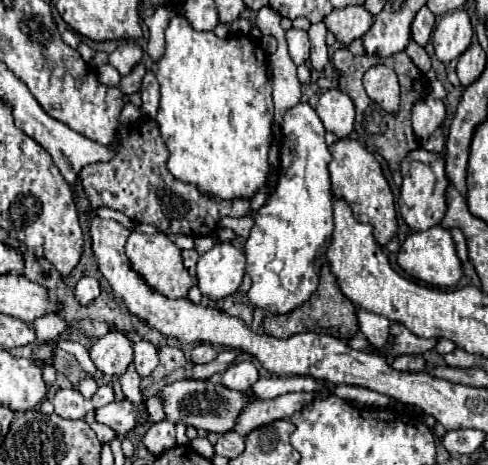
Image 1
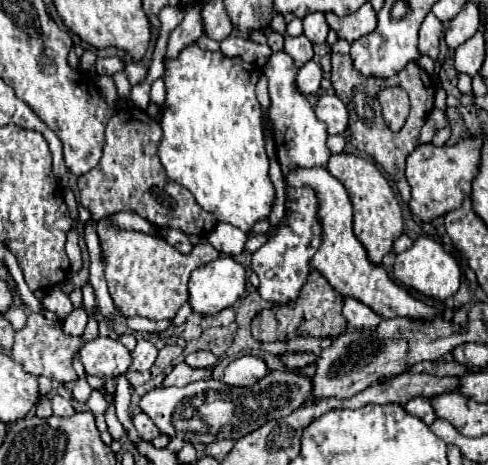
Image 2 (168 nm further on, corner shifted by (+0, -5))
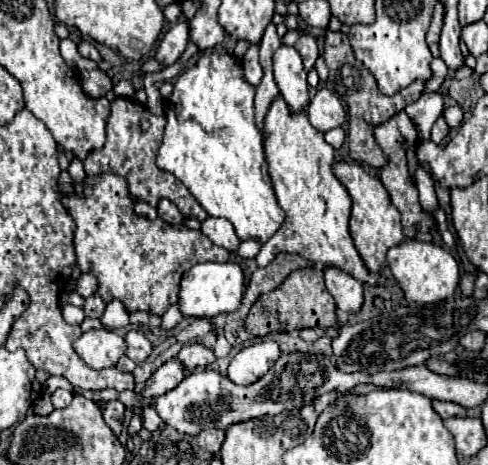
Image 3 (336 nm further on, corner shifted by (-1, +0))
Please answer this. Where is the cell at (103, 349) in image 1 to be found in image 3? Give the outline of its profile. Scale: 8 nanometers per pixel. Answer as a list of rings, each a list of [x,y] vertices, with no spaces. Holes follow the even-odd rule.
[[[90,330],[74,342],[76,354],[94,370],[112,368],[126,352],[126,342],[112,330]]]

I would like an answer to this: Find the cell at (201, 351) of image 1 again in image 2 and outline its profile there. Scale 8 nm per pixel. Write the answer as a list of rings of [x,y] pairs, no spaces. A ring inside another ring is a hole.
[[[195,351],[185,357],[185,363],[193,369],[207,369],[217,363],[217,357],[211,351]]]

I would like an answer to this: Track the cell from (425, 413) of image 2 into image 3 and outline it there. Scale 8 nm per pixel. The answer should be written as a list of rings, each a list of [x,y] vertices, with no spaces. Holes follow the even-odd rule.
[[[432,400],[432,408],[434,408],[434,412],[436,412],[442,420],[446,420],[446,418],[450,418],[450,416],[466,416],[466,410],[464,410],[462,406],[458,406],[458,404],[454,404],[454,402]]]

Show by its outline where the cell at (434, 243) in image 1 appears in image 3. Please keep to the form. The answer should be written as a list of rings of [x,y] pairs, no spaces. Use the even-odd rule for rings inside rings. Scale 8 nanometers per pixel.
[[[406,240],[394,248],[388,250],[388,266],[398,280],[398,284],[404,290],[404,296],[410,302],[420,302],[420,304],[434,304],[440,300],[450,298],[460,280],[460,270],[456,260],[452,258],[450,252],[444,248],[432,244],[432,242],[418,242],[418,240]]]

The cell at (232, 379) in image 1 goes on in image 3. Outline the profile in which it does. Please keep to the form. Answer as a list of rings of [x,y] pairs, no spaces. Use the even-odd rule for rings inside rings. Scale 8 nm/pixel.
[[[272,340],[252,344],[252,346],[240,350],[230,360],[228,378],[234,384],[244,384],[244,386],[250,382],[256,382],[278,360],[278,356],[280,356],[280,348]]]

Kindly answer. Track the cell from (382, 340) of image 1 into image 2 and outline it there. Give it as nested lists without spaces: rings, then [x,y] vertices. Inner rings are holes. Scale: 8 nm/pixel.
[[[347,297],[343,301],[341,313],[347,319],[347,323],[351,323],[355,329],[375,329],[377,323],[381,321],[381,317],[371,307],[367,307],[365,303],[361,303],[353,297]]]

